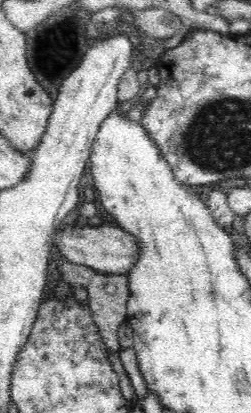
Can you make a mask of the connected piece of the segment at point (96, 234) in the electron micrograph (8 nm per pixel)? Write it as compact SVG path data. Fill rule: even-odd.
M107 223L99 226L87 225L83 228L71 226L64 230L57 230L53 237L53 245L65 260L73 264L85 265L103 274L127 274L139 259L137 238L119 226L111 226Z

